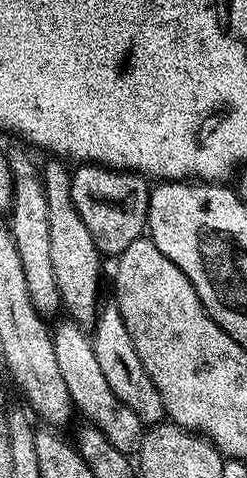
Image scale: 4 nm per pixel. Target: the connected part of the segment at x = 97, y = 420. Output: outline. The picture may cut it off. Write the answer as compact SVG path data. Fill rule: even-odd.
M64 320L53 326L51 339L53 340L53 352L57 352L57 365L61 368L61 376L65 379L65 388L69 388L71 405L76 411L87 416L86 421L90 425L101 428L105 436L109 436L111 443L125 455L136 453L145 433L145 423L125 403L113 394L113 388L105 381L101 367L97 364L97 355L93 352L93 344L88 331L78 322Z

